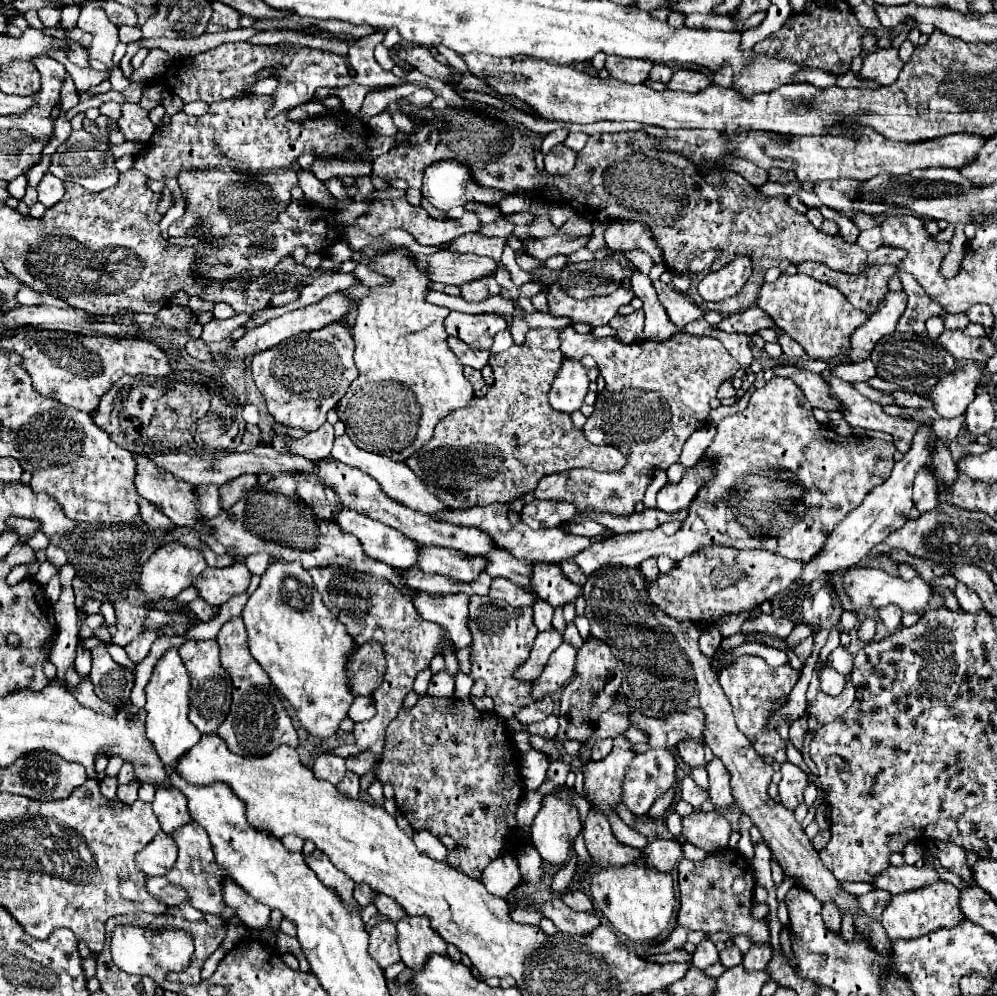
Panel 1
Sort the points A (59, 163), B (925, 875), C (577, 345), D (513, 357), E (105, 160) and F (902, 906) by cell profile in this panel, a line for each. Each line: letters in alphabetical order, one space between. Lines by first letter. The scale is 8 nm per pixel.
A E
B
C
D
F

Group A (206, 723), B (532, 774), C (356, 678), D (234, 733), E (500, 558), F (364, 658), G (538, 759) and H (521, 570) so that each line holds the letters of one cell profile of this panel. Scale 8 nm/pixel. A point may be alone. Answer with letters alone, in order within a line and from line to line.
A
B G
C F
D
E H

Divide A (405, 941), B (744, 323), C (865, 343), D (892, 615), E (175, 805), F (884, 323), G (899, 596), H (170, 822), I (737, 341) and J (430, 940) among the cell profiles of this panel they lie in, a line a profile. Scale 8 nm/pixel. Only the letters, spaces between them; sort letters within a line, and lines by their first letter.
A J
B
C F
D
E H
G
I

